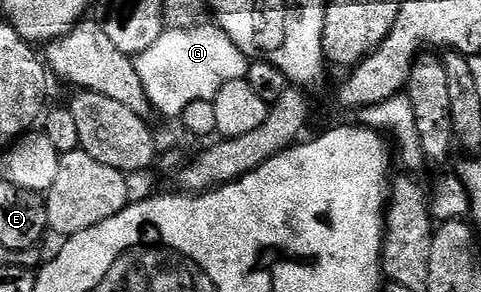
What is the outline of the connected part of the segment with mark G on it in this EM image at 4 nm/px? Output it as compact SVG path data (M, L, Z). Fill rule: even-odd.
M208 25L193 27L168 26L140 55L134 56L137 77L145 89L148 101L156 112L163 115L182 116L185 105L193 105L193 101L214 100L221 85L229 85L229 81L247 78L245 53L229 41L229 37L221 28Z

